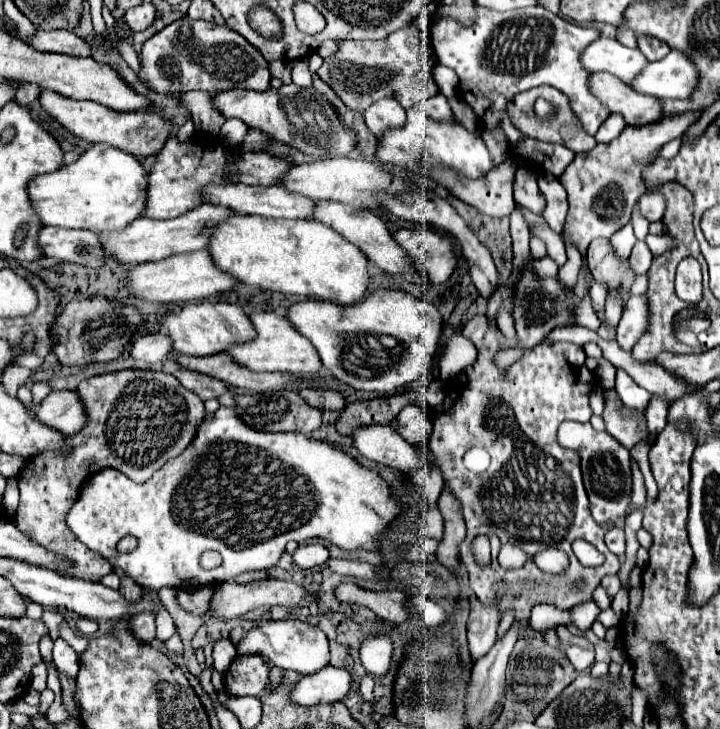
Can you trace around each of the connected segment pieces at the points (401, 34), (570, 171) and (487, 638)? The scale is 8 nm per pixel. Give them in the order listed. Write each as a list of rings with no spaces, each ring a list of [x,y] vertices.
[[[411,26],[393,32],[383,40],[341,42],[339,50],[323,60],[323,66],[317,74],[339,94],[343,104],[351,110],[363,112],[381,98],[395,98],[405,110],[409,110],[439,92],[431,76],[433,60],[435,54],[429,32]]]
[[[683,112],[673,116],[663,116],[659,122],[647,126],[627,126],[609,144],[597,144],[591,152],[577,154],[575,160],[565,168],[559,182],[569,194],[569,214],[565,222],[565,232],[571,236],[573,244],[587,252],[587,246],[595,238],[611,238],[619,228],[631,220],[631,210],[637,200],[647,192],[643,170],[655,162],[663,144],[675,138],[683,138],[691,124],[699,120],[701,112]]]
[[[477,598],[471,600],[471,614],[467,620],[467,640],[473,660],[485,656],[495,644],[501,616],[503,612],[499,610],[497,604],[485,606],[477,602]]]

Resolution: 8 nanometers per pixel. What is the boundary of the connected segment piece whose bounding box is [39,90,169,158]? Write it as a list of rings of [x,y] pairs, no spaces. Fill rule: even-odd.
[[[41,90],[39,102],[41,102],[41,108],[49,116],[53,116],[59,124],[63,124],[73,136],[87,140],[87,142],[111,144],[137,158],[147,158],[147,156],[157,154],[159,148],[169,138],[169,122],[153,112],[115,112],[97,102],[71,100],[71,98],[53,94],[51,90]]]

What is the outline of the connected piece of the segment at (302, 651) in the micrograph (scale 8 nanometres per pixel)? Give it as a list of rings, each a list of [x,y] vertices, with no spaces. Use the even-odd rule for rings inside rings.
[[[287,618],[287,620],[259,620],[237,644],[237,654],[259,654],[279,666],[281,670],[295,670],[301,674],[313,674],[321,666],[329,664],[329,644],[327,636],[307,622]]]

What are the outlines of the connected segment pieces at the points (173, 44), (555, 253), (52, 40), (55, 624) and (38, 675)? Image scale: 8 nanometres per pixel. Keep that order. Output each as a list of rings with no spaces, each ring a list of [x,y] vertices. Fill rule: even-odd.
[[[183,16],[151,36],[141,50],[141,74],[139,78],[153,90],[163,94],[179,94],[189,90],[205,90],[209,94],[231,90],[231,88],[247,88],[263,92],[269,88],[271,76],[267,68],[267,60],[261,58],[261,52],[255,46],[249,46],[245,38],[227,26],[215,26],[203,20],[191,20]],[[217,46],[219,50],[205,50]]]
[[[545,226],[545,228],[537,230],[537,232],[535,232],[535,236],[543,238],[543,240],[547,242],[547,254],[549,254],[549,256],[559,264],[559,266],[563,266],[563,264],[567,262],[563,240],[561,240],[561,236],[557,236],[555,232],[551,232],[551,228],[549,228],[549,226]]]
[[[83,2],[83,13],[79,25],[72,30],[35,30],[33,36],[29,36],[25,42],[41,52],[61,52],[61,54],[73,54],[73,56],[91,56],[89,44],[85,44],[84,35],[93,31],[90,6]]]
[[[44,611],[42,614],[41,620],[45,623],[45,625],[49,628],[49,635],[53,641],[55,641],[59,637],[59,624],[63,622],[63,615],[57,611]]]
[[[37,664],[31,672],[30,687],[38,692],[42,692],[47,687],[47,668],[45,664]]]

